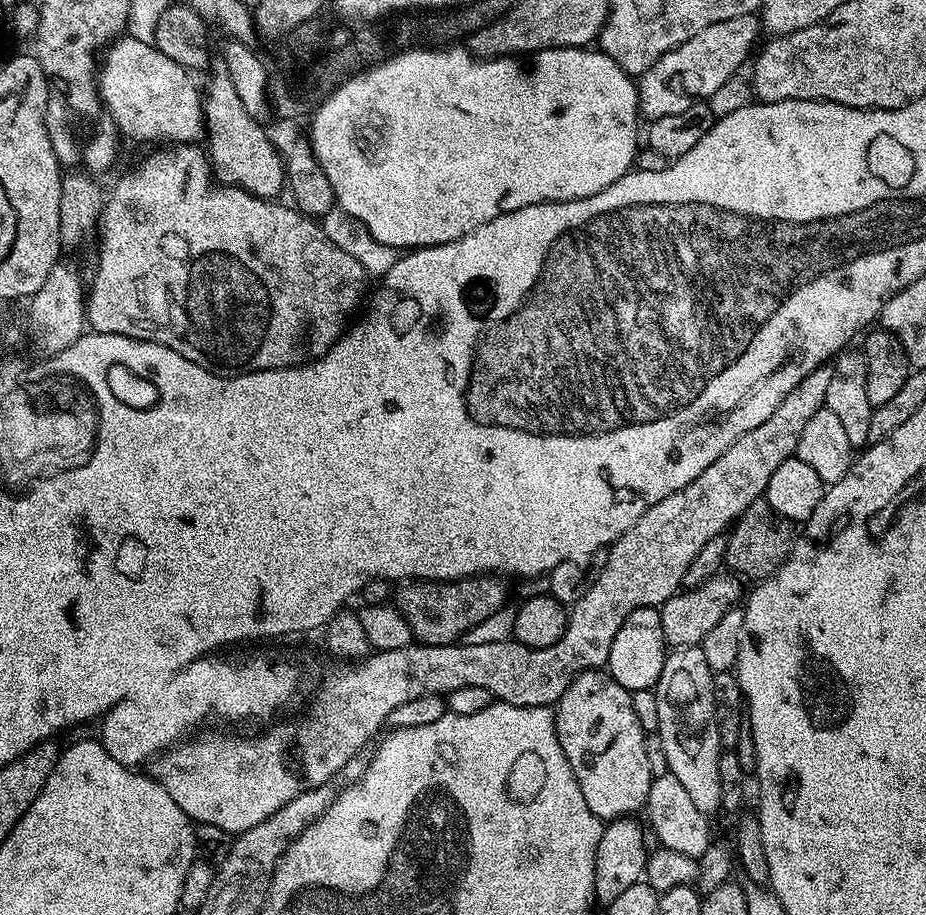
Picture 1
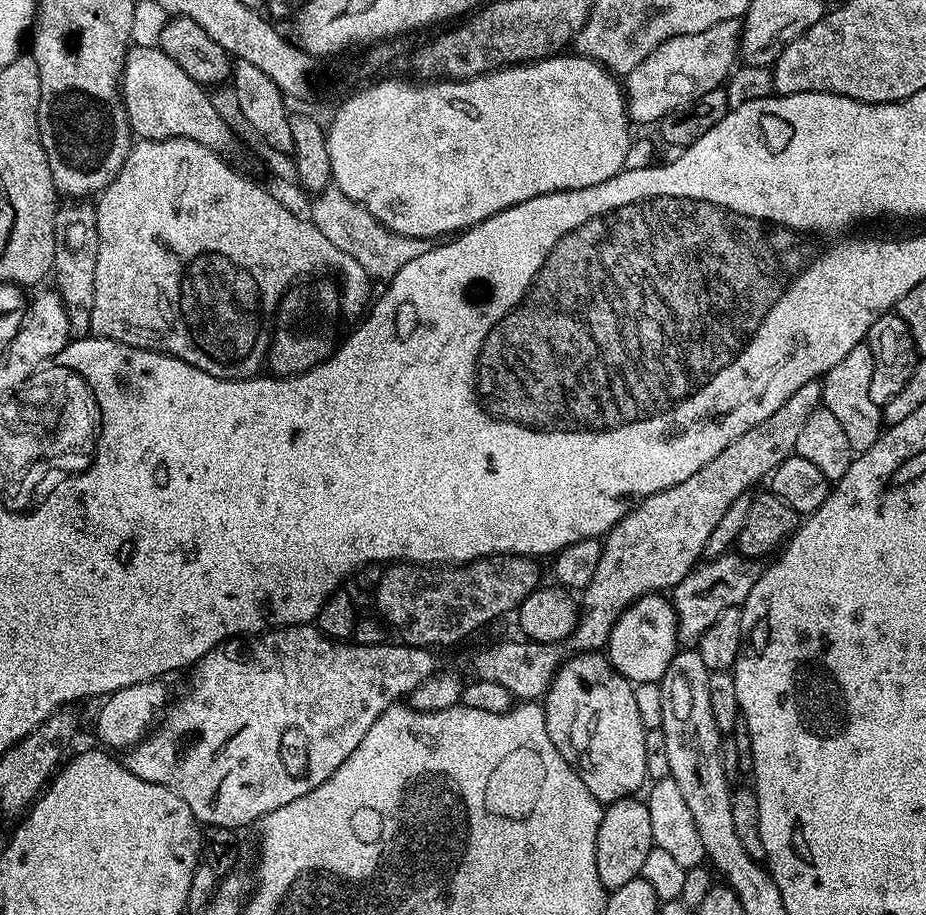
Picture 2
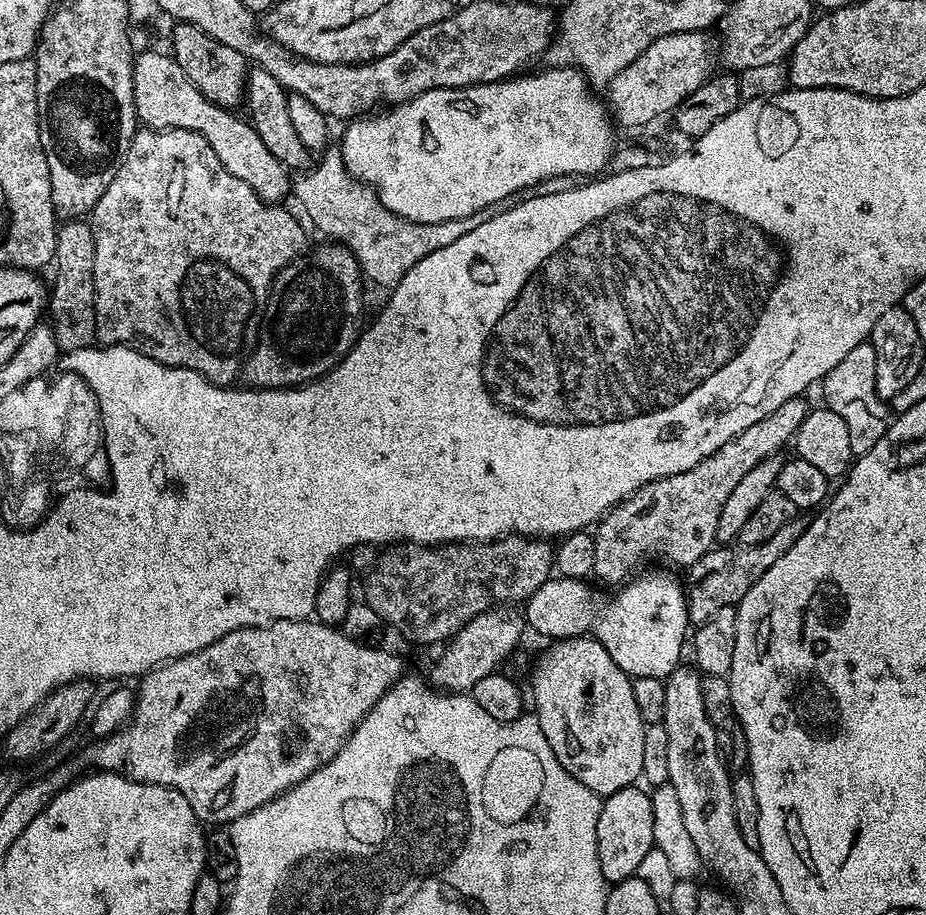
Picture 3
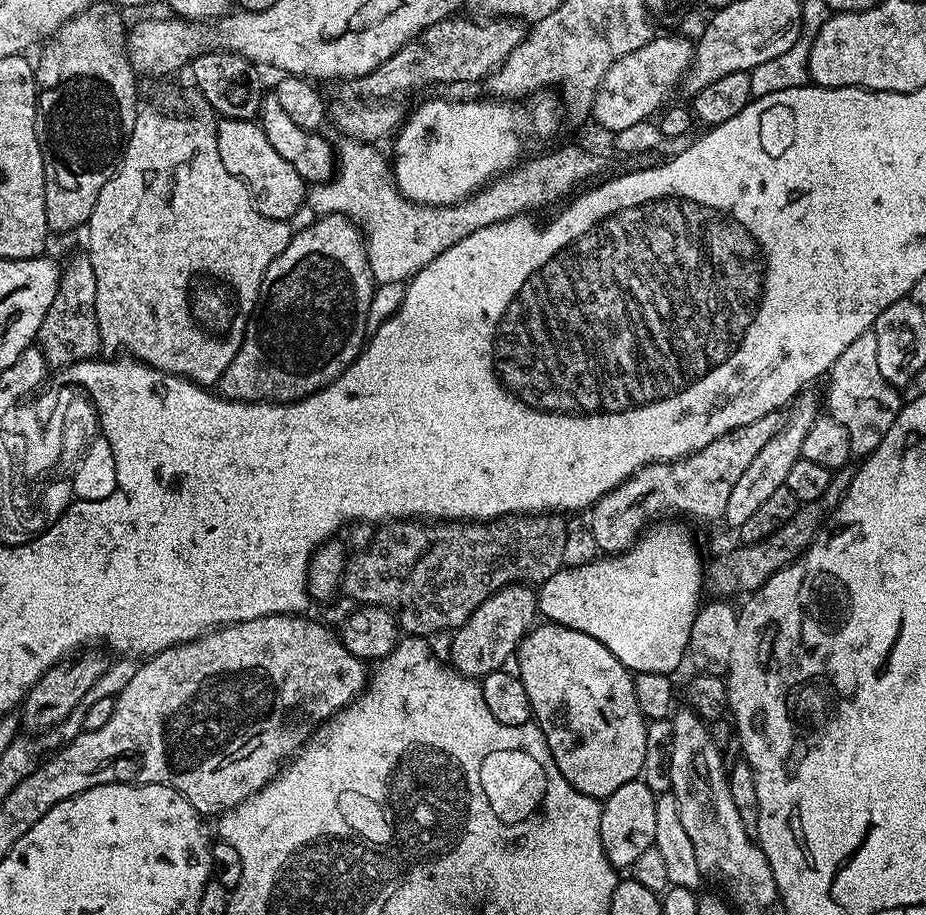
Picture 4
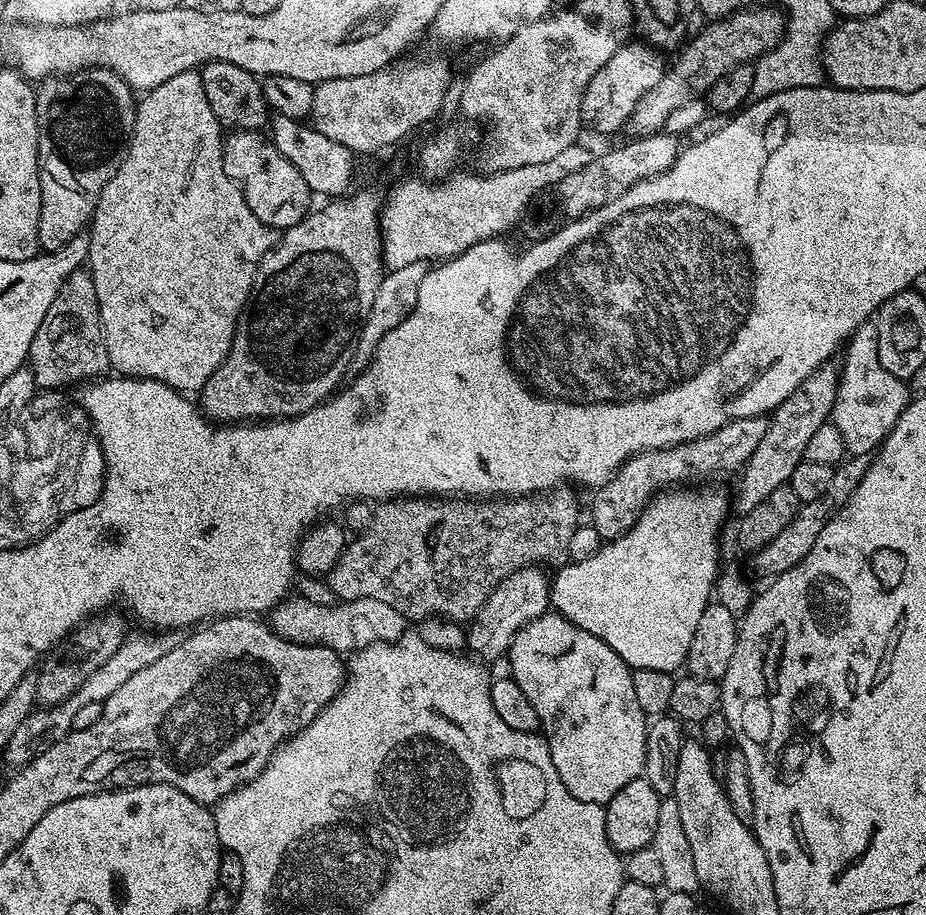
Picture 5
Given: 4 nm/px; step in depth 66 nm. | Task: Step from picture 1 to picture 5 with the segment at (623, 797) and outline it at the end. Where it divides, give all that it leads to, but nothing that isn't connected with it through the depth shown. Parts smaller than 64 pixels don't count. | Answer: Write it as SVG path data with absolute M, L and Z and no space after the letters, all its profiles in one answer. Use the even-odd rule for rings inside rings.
M549 610L518 630L514 642L508 647L506 663L512 667L512 679L522 686L534 710L538 710L542 735L548 741L554 770L558 770L562 786L566 786L574 798L607 806L610 798L614 798L626 782L643 777L650 724L634 694L632 669L621 656L610 650L610 646L606 646L606 642L594 638L594 634L586 634L586 630L574 626L574 622L559 612Z

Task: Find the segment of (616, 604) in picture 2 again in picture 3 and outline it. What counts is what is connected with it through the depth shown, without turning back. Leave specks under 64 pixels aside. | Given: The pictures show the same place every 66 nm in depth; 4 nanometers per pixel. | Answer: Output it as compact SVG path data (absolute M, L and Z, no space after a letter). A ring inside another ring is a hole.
M804 396L790 398L790 402L782 402L774 414L762 418L762 422L754 422L754 426L749 426L738 434L738 438L730 438L726 446L722 446L710 458L698 462L690 470L682 474L667 476L661 480L650 482L646 486L639 488L633 496L627 496L621 504L611 508L604 515L603 520L595 525L594 535L594 570L592 576L600 579L604 584L623 585L633 579L641 571L643 564L648 564L651 560L665 560L668 564L684 564L691 566L698 562L706 553L711 552L716 544L716 531L718 530L718 514L722 514L722 506L726 503L726 498L730 498L730 493L734 491L734 486L754 470L763 460L771 460L784 447L793 443L798 426L806 418L810 410Z

